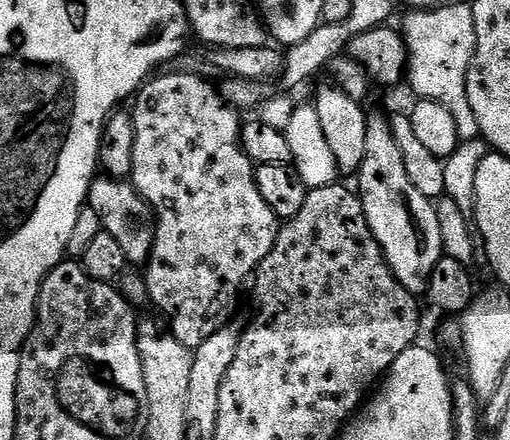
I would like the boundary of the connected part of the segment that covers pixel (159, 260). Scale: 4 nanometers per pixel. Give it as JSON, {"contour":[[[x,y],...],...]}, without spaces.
{"contour":[[[166,73],[155,74],[149,81],[143,83],[138,88],[136,98],[133,100],[135,103],[132,114],[136,129],[136,145],[132,145],[132,169],[129,178],[156,216],[152,253],[149,263],[144,267],[144,271],[146,271],[146,273],[144,272],[144,280],[147,285],[147,293],[150,295],[150,303],[153,306],[158,306],[170,318],[170,326],[168,327],[175,338],[186,347],[193,349],[204,345],[204,341],[208,341],[208,337],[212,337],[212,333],[216,333],[223,325],[231,322],[230,310],[233,309],[234,303],[230,298],[241,289],[242,282],[246,278],[247,282],[257,272],[264,257],[268,257],[280,230],[280,220],[277,215],[272,213],[272,209],[268,209],[264,197],[260,197],[260,189],[256,185],[256,177],[254,176],[256,164],[242,147],[243,120],[238,119],[239,112],[226,102],[217,86],[213,87],[208,80],[201,79],[198,75],[162,74]]]}

